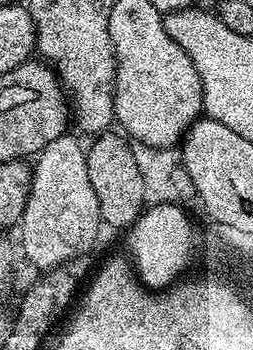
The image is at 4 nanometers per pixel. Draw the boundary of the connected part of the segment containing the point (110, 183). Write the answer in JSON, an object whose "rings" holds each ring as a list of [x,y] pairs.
{"rings":[[[103,133],[93,140],[94,144],[86,147],[86,160],[88,161],[88,178],[92,180],[92,189],[96,192],[96,205],[102,214],[102,223],[110,227],[129,229],[143,213],[147,206],[144,197],[144,181],[140,178],[140,168],[136,165],[134,147],[125,134]]]}

